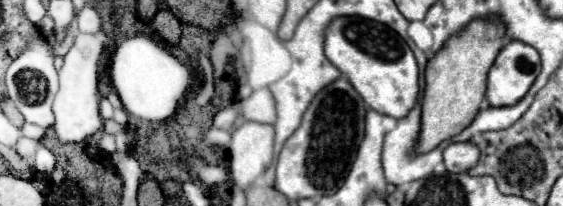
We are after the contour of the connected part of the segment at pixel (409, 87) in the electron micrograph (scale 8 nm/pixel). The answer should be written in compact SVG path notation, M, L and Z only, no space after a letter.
M356 16L334 18L326 28L324 48L328 60L350 80L372 110L400 120L416 106L420 92L418 62L392 28Z

